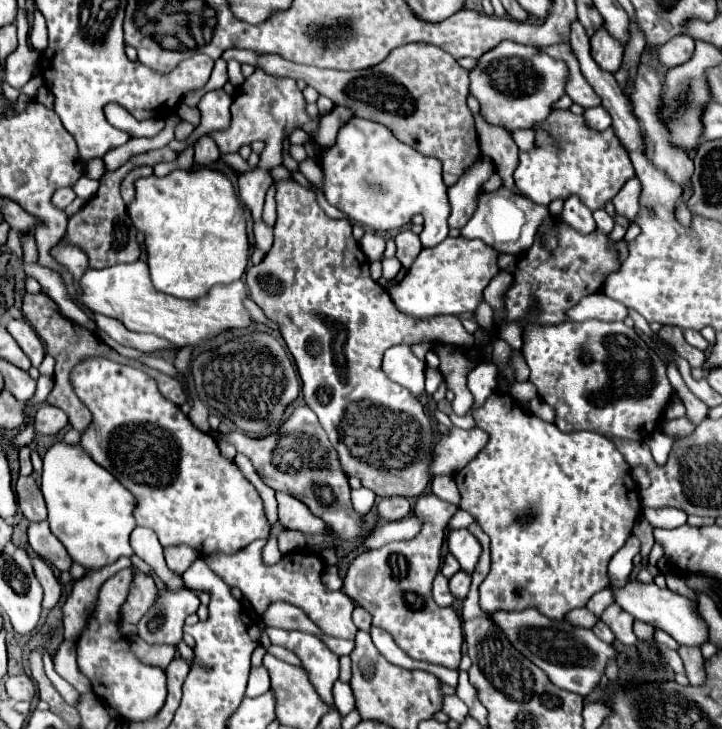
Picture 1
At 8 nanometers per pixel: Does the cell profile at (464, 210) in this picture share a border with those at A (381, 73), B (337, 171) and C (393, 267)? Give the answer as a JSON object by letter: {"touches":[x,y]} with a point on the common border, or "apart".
{"A":{"touches":[466,170]},"B":{"touches":[449,208]},"C":"apart"}

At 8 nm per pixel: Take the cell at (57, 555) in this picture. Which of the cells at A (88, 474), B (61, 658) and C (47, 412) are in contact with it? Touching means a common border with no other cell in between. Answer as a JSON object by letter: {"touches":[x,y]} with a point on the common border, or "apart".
{"A":{"touches":[59,540]},"B":"apart","C":"apart"}

